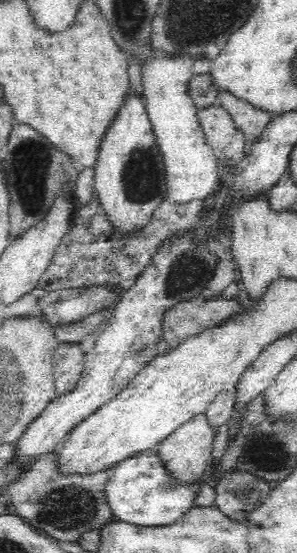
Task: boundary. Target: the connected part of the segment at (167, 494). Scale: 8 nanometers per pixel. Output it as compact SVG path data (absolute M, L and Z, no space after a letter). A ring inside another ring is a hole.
M152 448L137 452L134 456L125 458L112 466L112 476L110 476L106 486L106 500L117 521L146 527L171 526L178 523L178 520L186 516L190 508L194 507L194 500L198 498L198 494L200 494L200 490L204 486L204 481L208 478L208 473L205 473L204 476L198 477L193 481L186 481L185 483L180 481L178 477L174 477L168 471L164 461L158 456L156 449Z

